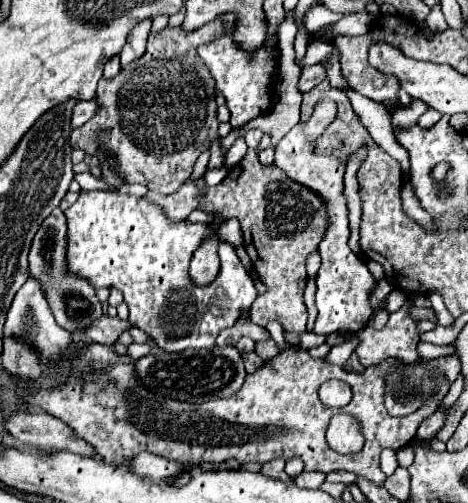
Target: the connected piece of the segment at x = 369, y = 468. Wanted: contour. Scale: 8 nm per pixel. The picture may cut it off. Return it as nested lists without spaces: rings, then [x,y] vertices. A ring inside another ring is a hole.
[[[83,343],[83,349],[71,359],[71,377],[67,383],[29,393],[23,401],[63,419],[77,437],[93,445],[97,455],[115,465],[121,465],[123,459],[131,459],[141,451],[181,463],[223,463],[231,457],[241,463],[267,463],[273,457],[301,457],[305,471],[331,473],[343,469],[353,471],[375,485],[383,485],[387,477],[379,469],[379,453],[385,447],[397,451],[411,443],[419,423],[435,411],[435,405],[449,391],[449,381],[439,377],[437,393],[425,399],[425,405],[419,411],[407,417],[391,417],[383,407],[383,375],[385,371],[401,367],[403,361],[387,359],[381,365],[367,367],[363,373],[353,373],[323,359],[313,359],[303,347],[297,347],[281,351],[275,359],[247,375],[243,387],[235,395],[197,405],[163,399],[163,395],[147,391],[135,375],[135,359],[131,355],[117,355],[115,349],[101,343]],[[327,379],[347,381],[353,389],[353,399],[343,411],[361,421],[361,431],[365,435],[365,447],[355,455],[337,455],[327,447],[325,429],[335,411],[325,407],[317,395],[319,385]]]

